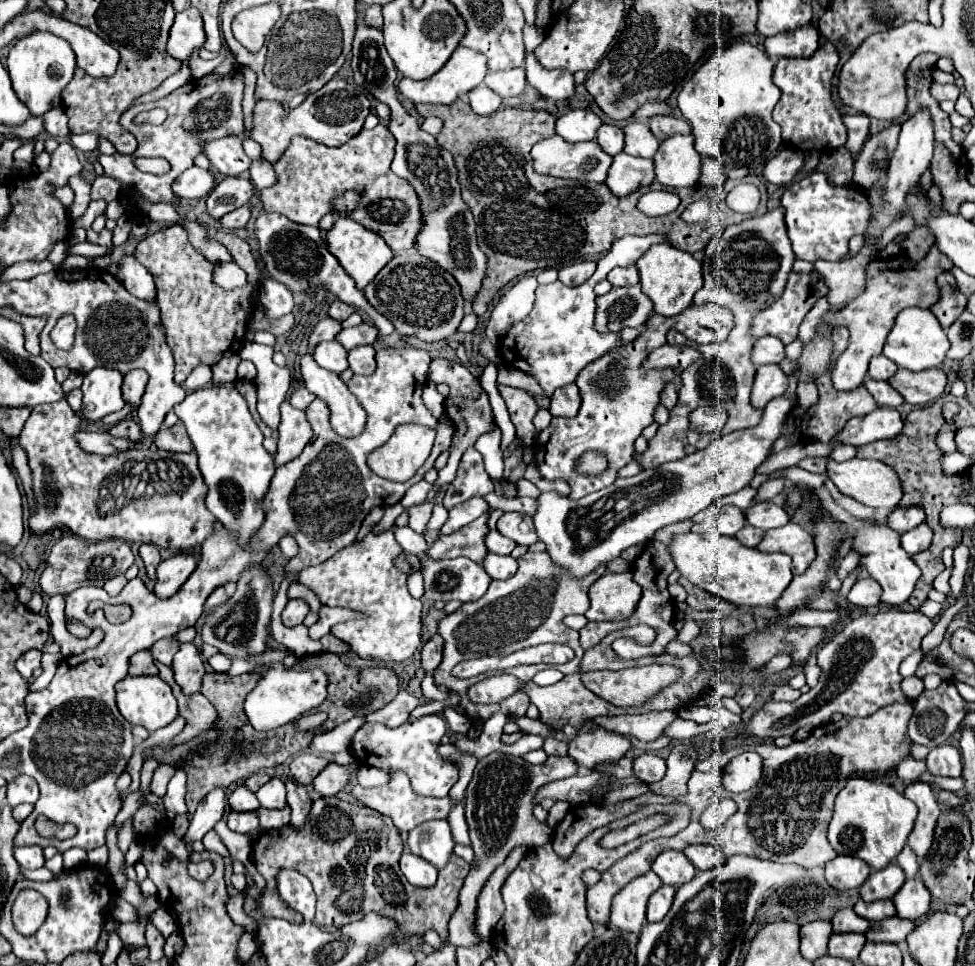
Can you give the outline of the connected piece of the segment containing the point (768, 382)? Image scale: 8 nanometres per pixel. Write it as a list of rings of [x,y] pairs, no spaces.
[[[777,364],[759,366],[751,392],[751,406],[763,410],[771,398],[781,396],[785,390],[787,390],[787,376],[781,372]]]

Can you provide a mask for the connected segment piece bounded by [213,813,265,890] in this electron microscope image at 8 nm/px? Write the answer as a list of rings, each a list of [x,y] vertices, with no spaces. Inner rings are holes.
[[[226,813],[221,820],[217,822],[213,830],[219,834],[219,838],[221,838],[221,840],[223,840],[223,844],[229,848],[229,852],[231,852],[237,860],[241,860],[241,862],[245,864],[245,868],[249,870],[249,874],[251,874],[253,882],[257,882],[257,884],[259,884],[259,888],[263,890],[265,882],[263,882],[263,878],[259,876],[259,872],[255,870],[255,866],[253,866],[253,862],[251,862],[250,839],[247,835],[231,832],[231,830],[227,828],[227,824],[225,824],[226,815],[228,815],[228,813]]]

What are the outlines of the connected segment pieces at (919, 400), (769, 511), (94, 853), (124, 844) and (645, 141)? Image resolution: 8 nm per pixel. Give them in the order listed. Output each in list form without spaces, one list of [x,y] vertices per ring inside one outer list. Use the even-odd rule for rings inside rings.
[[[929,368],[921,372],[897,370],[889,384],[901,392],[909,404],[929,404],[937,400],[947,386],[947,376],[939,368]]]
[[[761,502],[761,504],[753,504],[747,512],[745,512],[745,520],[747,524],[761,528],[761,530],[769,530],[769,528],[779,528],[785,526],[789,522],[785,508],[771,504],[771,502]]]
[[[106,846],[95,848],[88,852],[88,865],[100,867],[107,863],[108,850]],[[90,863],[90,864],[89,864]]]
[[[131,818],[127,822],[123,822],[123,826],[119,828],[119,850],[125,854],[131,846],[131,842],[135,840],[135,832],[133,832],[133,822]]]
[[[629,122],[623,128],[623,132],[625,132],[625,148],[623,148],[625,154],[643,156],[643,158],[653,158],[655,156],[657,148],[659,148],[659,142],[651,134],[651,130],[645,122]]]

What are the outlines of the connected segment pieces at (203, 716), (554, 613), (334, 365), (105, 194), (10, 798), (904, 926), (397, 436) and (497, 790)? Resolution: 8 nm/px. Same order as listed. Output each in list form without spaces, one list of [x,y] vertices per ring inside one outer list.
[[[157,662],[157,666],[159,666],[161,680],[165,680],[173,688],[173,696],[179,702],[179,716],[183,716],[187,720],[183,732],[172,740],[169,748],[181,744],[181,742],[187,742],[191,738],[197,738],[205,730],[217,730],[217,710],[211,706],[211,702],[203,694],[193,694],[193,696],[185,698],[185,694],[173,680],[173,670],[159,662]]]
[[[527,552],[517,562],[519,562],[517,574],[513,574],[507,580],[493,580],[485,598],[463,604],[457,612],[445,616],[439,624],[439,634],[445,640],[445,650],[443,650],[443,662],[433,672],[435,684],[443,684],[449,690],[455,690],[461,696],[461,706],[467,710],[469,716],[473,716],[479,722],[479,726],[497,710],[505,712],[509,720],[525,716],[525,710],[529,706],[529,696],[525,694],[523,688],[519,688],[513,696],[505,698],[499,706],[477,704],[477,702],[471,702],[467,696],[469,687],[492,675],[481,674],[461,679],[455,678],[451,670],[461,660],[481,658],[481,656],[505,656],[527,646],[559,642],[559,644],[571,646],[575,650],[575,658],[568,663],[556,665],[556,669],[564,675],[575,674],[577,670],[581,670],[583,648],[579,644],[579,632],[567,628],[563,624],[563,618],[569,614],[583,614],[589,608],[589,598],[587,598],[589,586],[607,572],[607,566],[601,566],[601,570],[595,570],[593,574],[585,578],[573,578],[569,570],[561,570],[561,566],[553,566],[553,560],[549,558],[547,552],[541,552],[541,554]]]
[[[331,340],[331,342],[321,342],[315,352],[313,352],[313,358],[319,366],[339,374],[343,372],[349,364],[347,364],[347,350],[337,342],[337,340]]]
[[[97,176],[93,180],[93,192],[91,192],[91,198],[93,200],[105,200],[105,202],[111,202],[117,198],[117,192],[121,188],[121,182],[109,178],[109,176]]]
[[[19,774],[15,780],[7,782],[7,804],[11,808],[15,808],[17,804],[29,802],[35,804],[39,798],[39,790],[37,790],[37,782],[33,782],[33,778]]]
[[[897,916],[879,920],[879,922],[871,922],[869,930],[865,932],[865,938],[869,942],[893,942],[899,944],[907,938],[907,934],[915,928],[915,922],[911,920],[903,920]]]
[[[419,424],[397,426],[393,438],[369,454],[369,468],[391,482],[407,482],[427,460],[435,433],[429,426]]]
[[[489,754],[481,758],[475,766],[473,778],[465,790],[465,818],[469,824],[469,836],[471,836],[471,848],[475,852],[475,866],[471,866],[465,884],[459,894],[459,904],[449,920],[449,940],[451,944],[463,944],[463,946],[475,946],[483,940],[473,932],[475,928],[475,912],[477,912],[477,898],[481,894],[481,886],[487,882],[491,872],[503,864],[507,854],[515,846],[543,846],[551,842],[551,830],[549,826],[537,822],[533,818],[533,794],[541,786],[547,786],[549,782],[569,778],[577,774],[579,766],[569,756],[549,756],[543,764],[529,764],[519,756],[507,756],[507,754]]]

